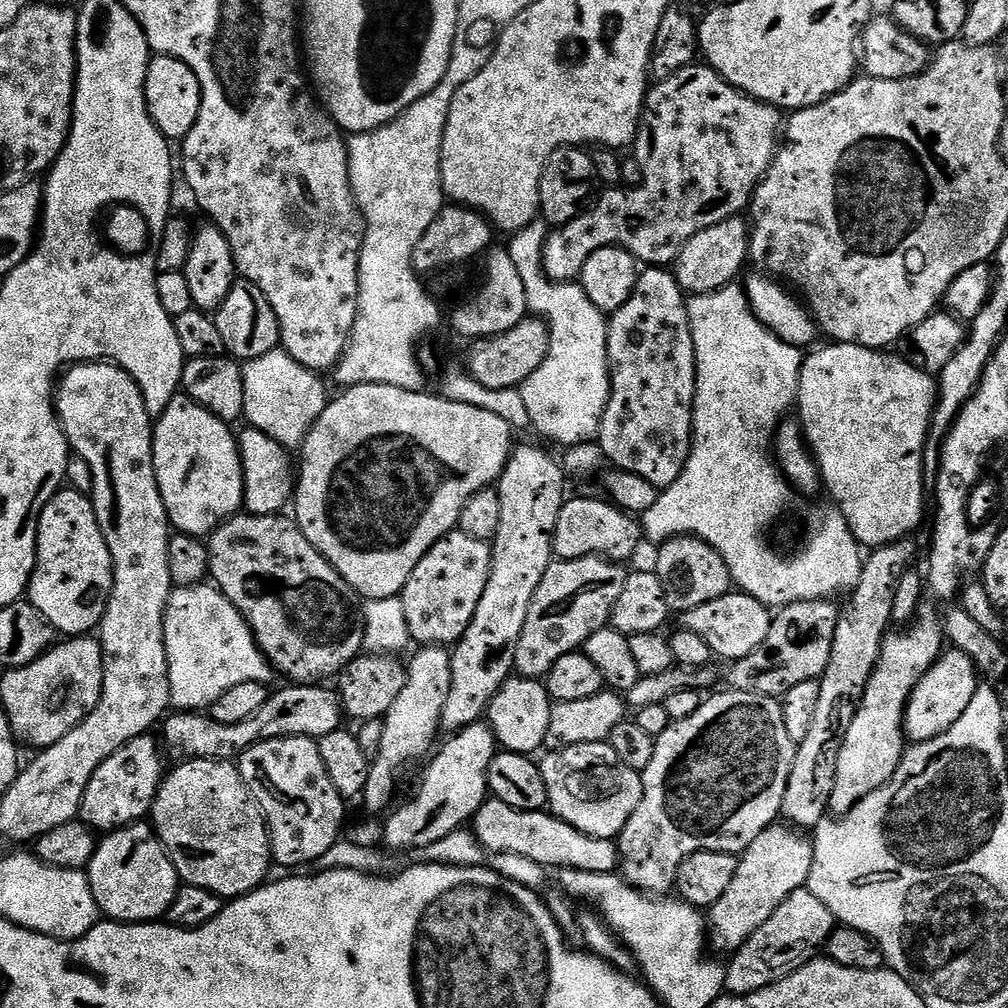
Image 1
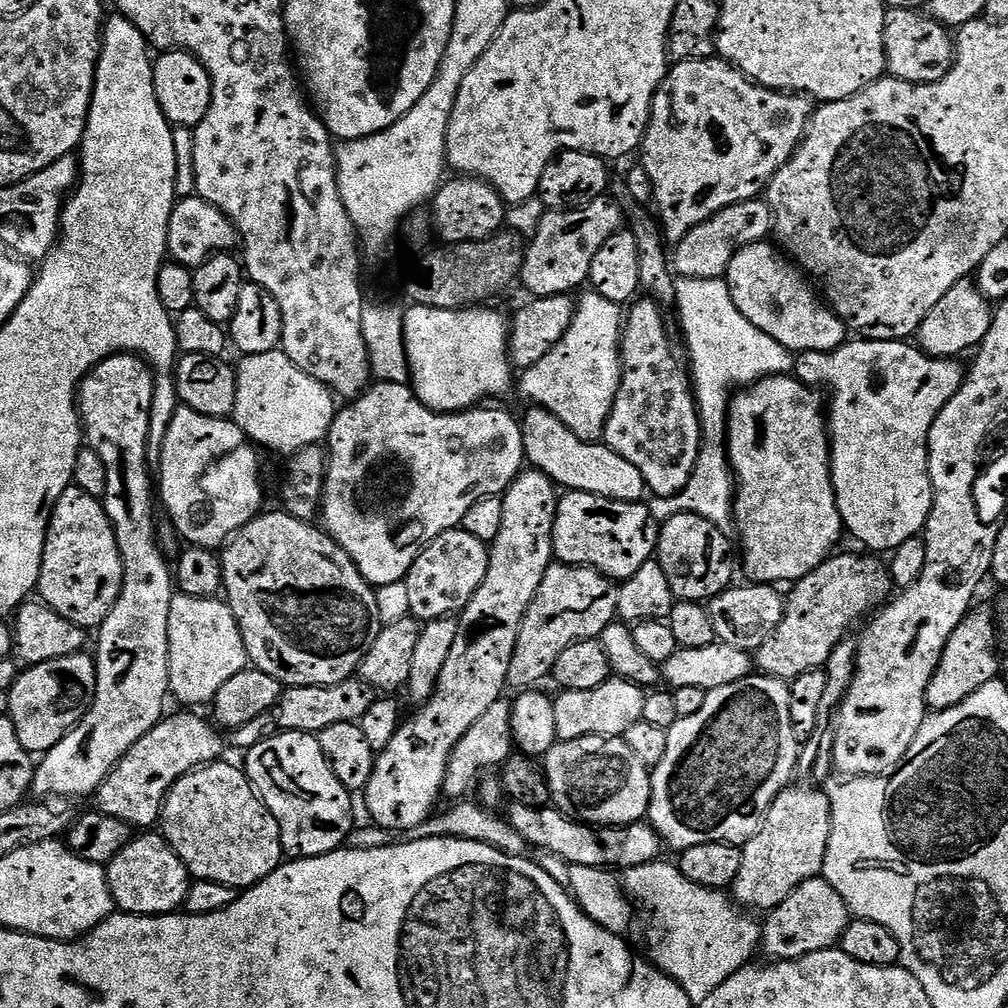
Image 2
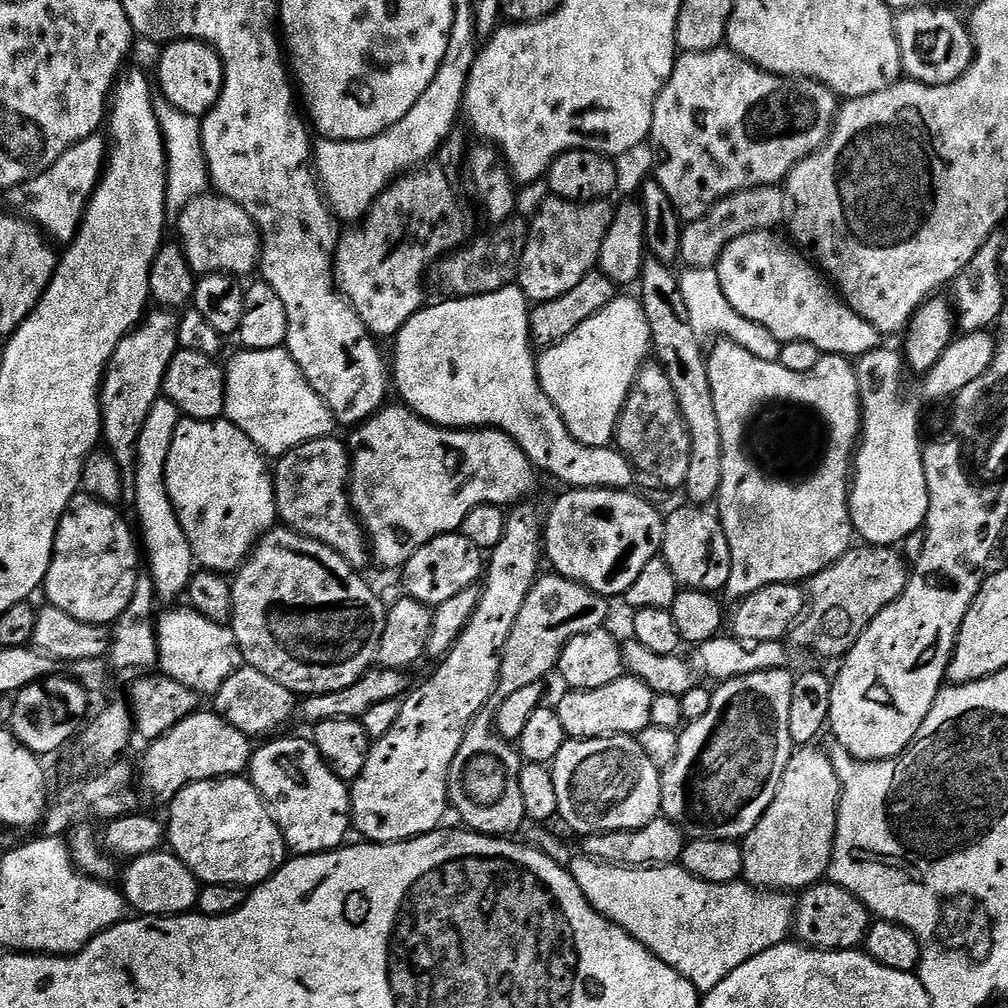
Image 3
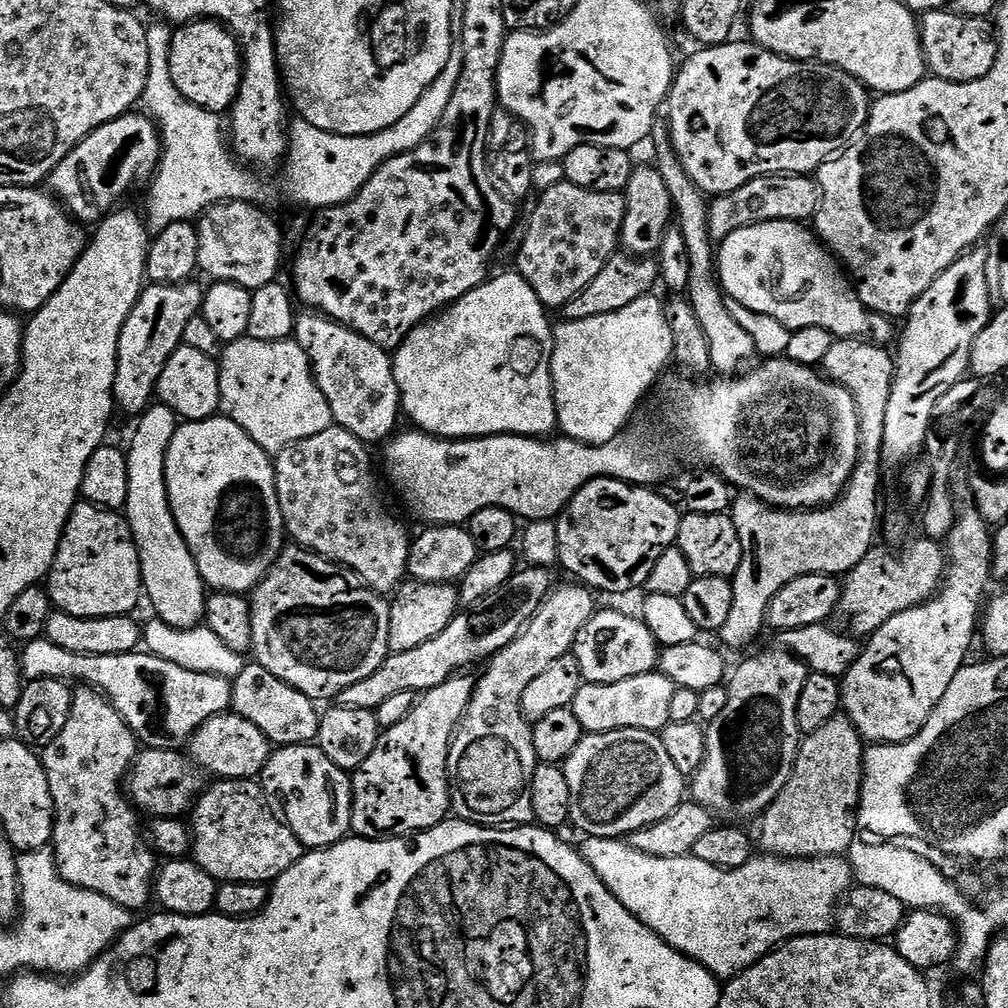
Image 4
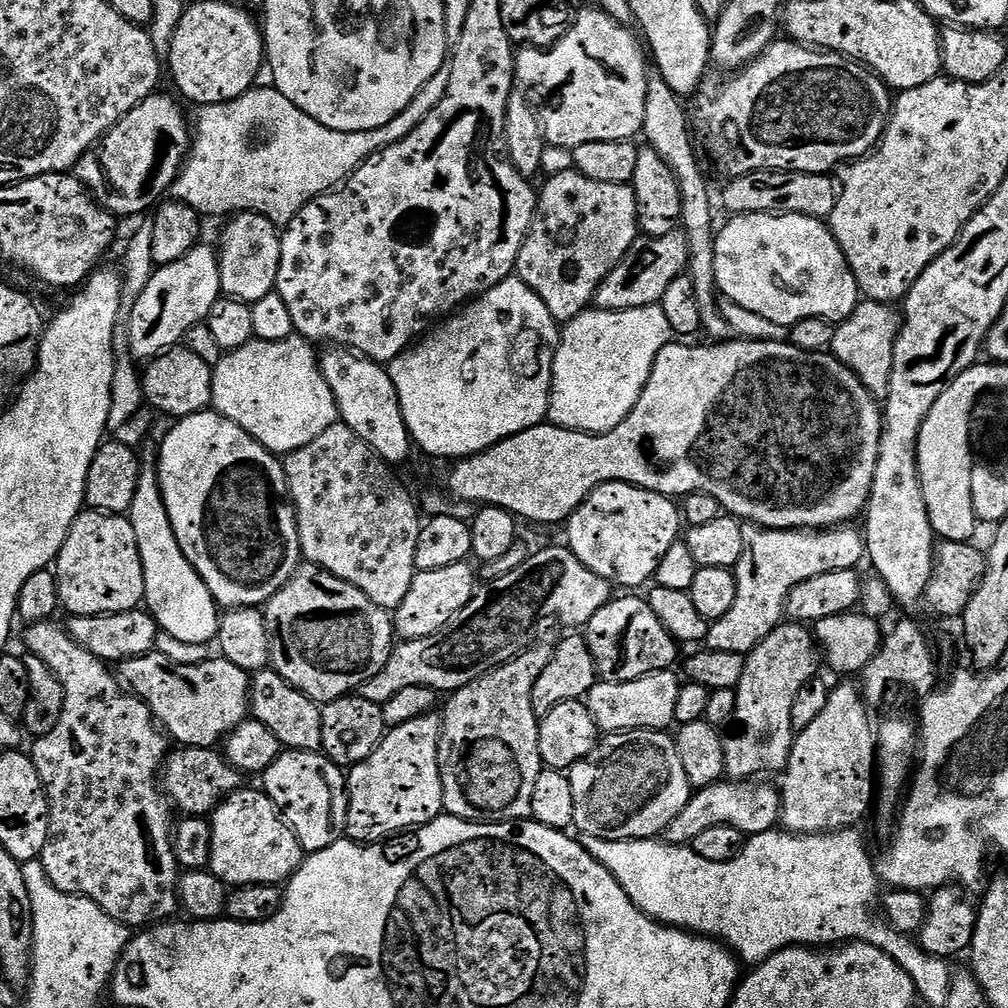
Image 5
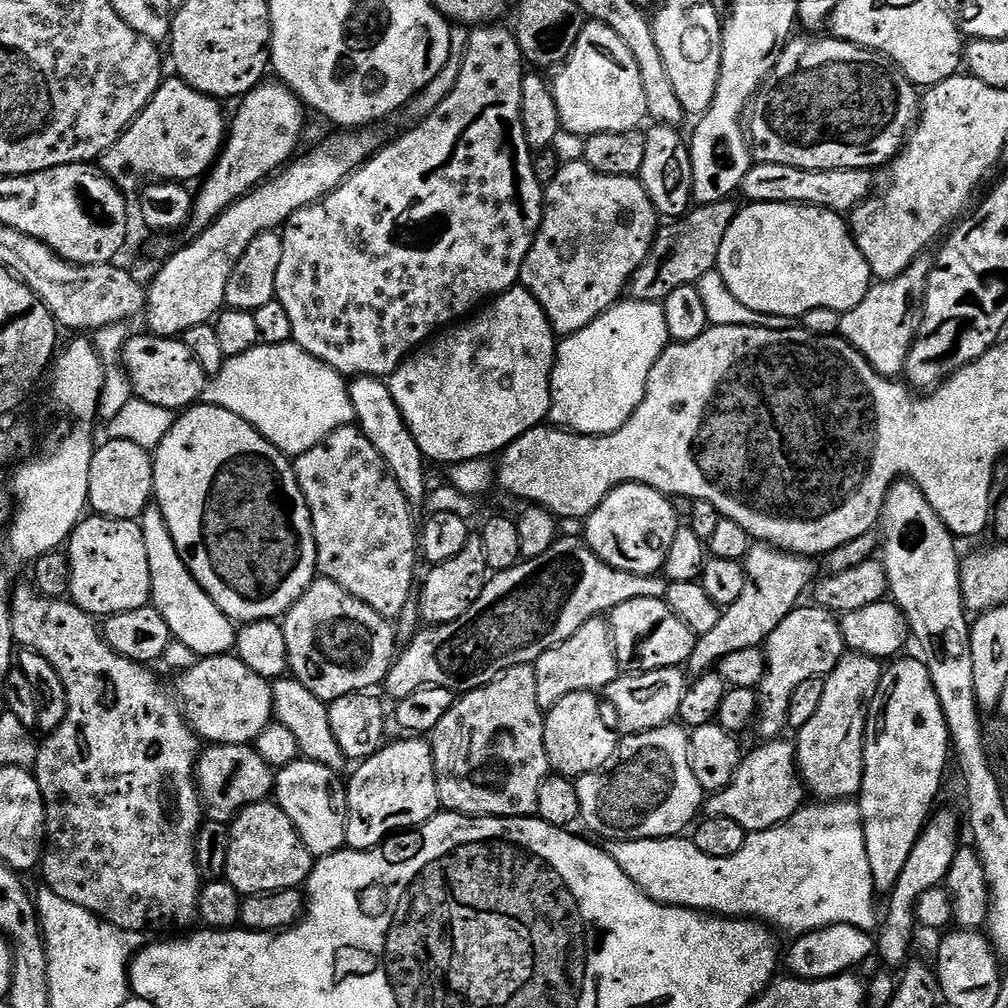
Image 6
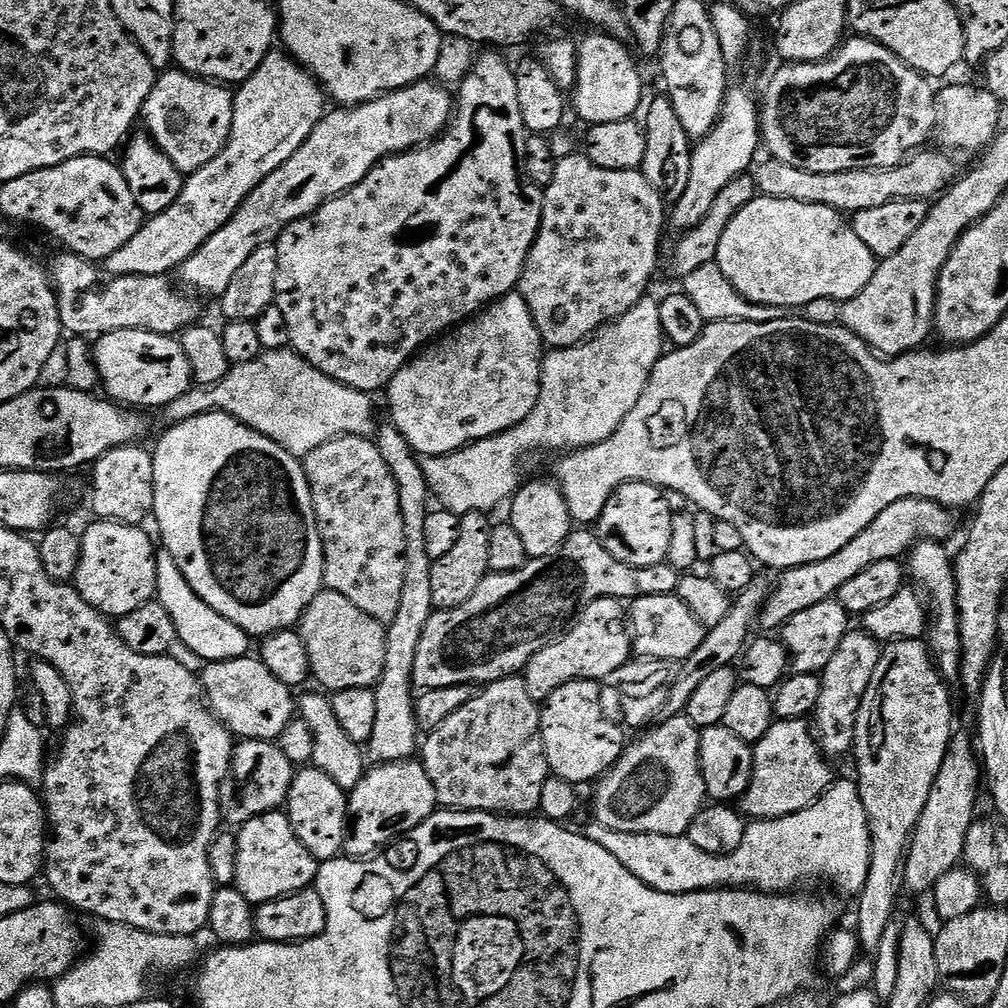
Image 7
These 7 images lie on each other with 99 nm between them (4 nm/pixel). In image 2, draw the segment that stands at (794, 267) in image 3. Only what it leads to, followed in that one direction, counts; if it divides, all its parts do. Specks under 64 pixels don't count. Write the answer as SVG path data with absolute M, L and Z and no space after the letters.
M761 242L738 250L730 262L726 279L730 298L734 298L734 306L742 310L742 318L750 318L750 322L754 322L762 334L770 334L774 342L786 346L794 354L832 352L846 342L846 329L840 317L821 299L809 277L775 243Z

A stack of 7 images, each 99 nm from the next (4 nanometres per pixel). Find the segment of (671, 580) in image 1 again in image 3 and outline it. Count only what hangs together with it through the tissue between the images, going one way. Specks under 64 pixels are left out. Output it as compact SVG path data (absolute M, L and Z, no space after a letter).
M704 506L687 507L676 508L672 513L667 513L662 558L674 570L681 589L723 593L732 573L732 554L730 542L726 540L726 534L720 525L720 517Z

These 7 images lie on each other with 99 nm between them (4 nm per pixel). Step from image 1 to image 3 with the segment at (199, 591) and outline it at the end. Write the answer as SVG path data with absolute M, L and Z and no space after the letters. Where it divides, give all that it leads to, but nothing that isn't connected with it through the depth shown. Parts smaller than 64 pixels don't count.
M176 608L159 617L156 625L156 641L160 647L159 671L198 694L214 694L222 682L241 667L242 657L236 636L231 627L210 622L210 618L200 612L184 608Z

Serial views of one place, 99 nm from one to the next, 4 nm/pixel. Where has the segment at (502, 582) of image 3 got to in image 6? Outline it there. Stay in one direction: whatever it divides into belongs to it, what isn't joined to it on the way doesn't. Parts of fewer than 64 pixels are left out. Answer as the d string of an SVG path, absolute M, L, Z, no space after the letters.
M400 738L385 743L368 760L355 765L356 773L347 777L347 847L352 850L375 848L389 836L419 829L441 811L432 746L424 738Z

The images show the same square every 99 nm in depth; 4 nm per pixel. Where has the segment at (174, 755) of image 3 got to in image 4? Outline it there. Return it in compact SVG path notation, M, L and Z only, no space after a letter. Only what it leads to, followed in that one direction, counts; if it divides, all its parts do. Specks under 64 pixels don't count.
M233 712L208 719L188 743L188 754L205 773L227 780L257 779L271 753L271 741L262 730Z

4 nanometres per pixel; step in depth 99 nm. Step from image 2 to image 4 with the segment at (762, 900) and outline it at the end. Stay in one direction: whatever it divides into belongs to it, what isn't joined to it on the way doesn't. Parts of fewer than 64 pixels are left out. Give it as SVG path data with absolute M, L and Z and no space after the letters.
M847 718L826 722L822 730L803 737L786 786L758 820L758 844L767 855L783 856L786 860L813 860L847 853L856 838L865 747L865 741Z

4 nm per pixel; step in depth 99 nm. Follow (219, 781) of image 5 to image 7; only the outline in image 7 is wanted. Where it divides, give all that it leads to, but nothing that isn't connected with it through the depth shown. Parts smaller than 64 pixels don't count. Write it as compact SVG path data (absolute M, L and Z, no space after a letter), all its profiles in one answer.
M241 739L232 752L232 766L222 789L222 820L239 826L267 812L283 809L288 803L290 786L298 768L283 753L279 743L271 740Z

